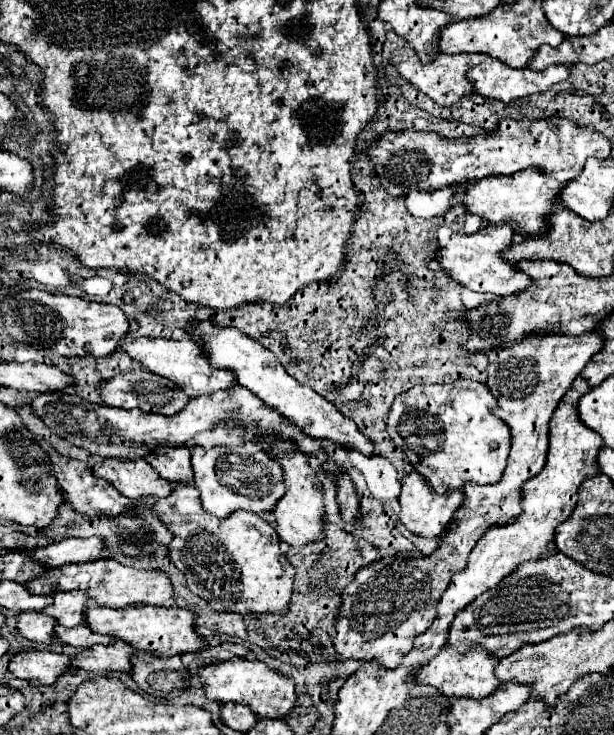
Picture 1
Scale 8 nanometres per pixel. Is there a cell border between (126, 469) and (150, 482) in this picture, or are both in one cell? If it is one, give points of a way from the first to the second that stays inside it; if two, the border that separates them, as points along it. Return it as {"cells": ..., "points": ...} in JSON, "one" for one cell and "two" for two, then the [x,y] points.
{"cells":"one","points":[[134,481]]}

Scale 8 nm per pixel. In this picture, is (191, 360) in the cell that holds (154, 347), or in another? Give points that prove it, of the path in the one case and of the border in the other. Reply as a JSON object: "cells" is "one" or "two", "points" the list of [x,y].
{"cells":"one","points":[[173,354]]}

